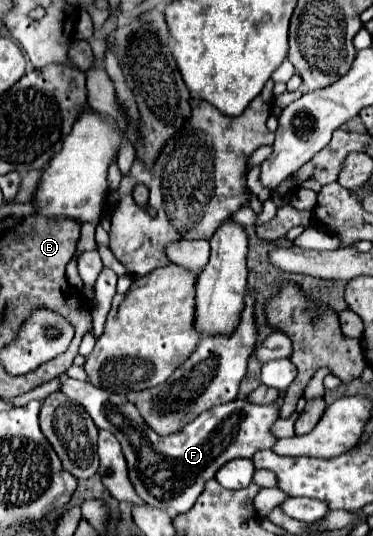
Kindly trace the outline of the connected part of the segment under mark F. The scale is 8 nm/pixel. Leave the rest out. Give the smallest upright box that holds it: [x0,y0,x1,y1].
[62,377,280,515]

